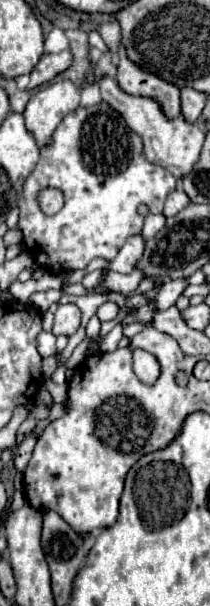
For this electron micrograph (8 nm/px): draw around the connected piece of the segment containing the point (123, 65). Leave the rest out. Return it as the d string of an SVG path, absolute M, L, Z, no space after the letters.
M118 45L118 75L116 75L118 85L130 93L130 95L144 95L160 101L164 113L168 117L180 115L180 89L154 73L144 71L138 67L134 61L128 59L124 45Z

